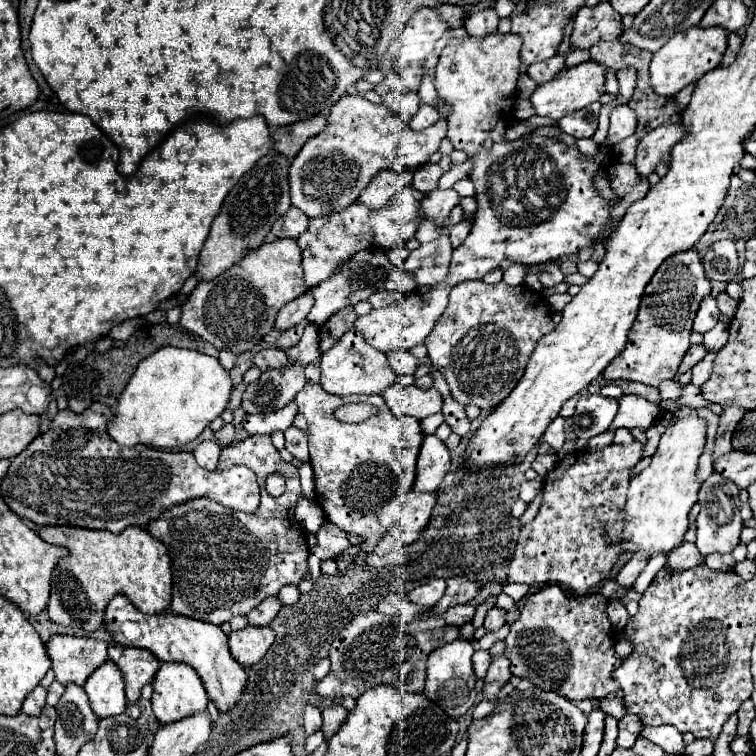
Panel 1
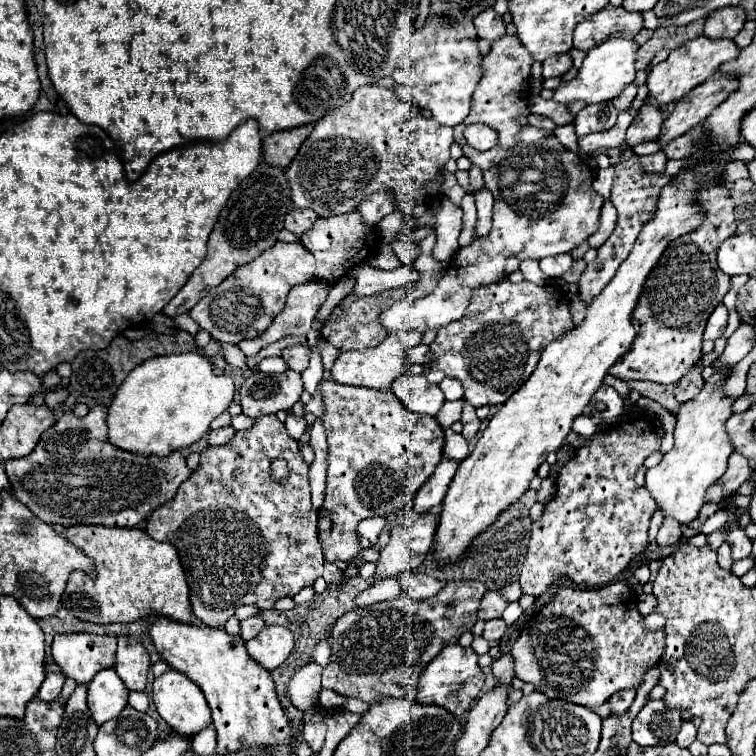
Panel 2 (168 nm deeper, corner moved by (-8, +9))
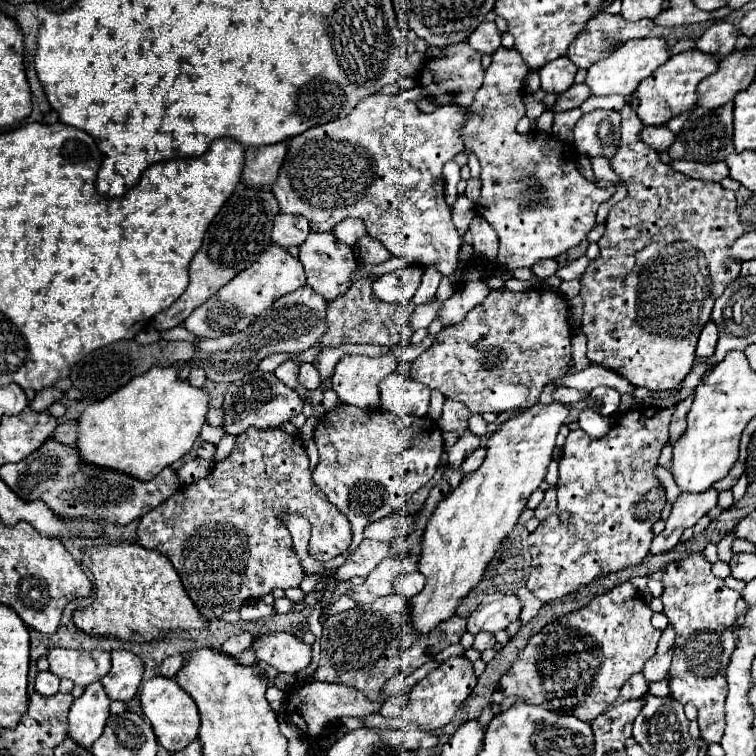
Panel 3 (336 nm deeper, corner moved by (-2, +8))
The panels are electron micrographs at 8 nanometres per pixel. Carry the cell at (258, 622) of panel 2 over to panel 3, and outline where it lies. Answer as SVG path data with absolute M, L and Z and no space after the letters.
M240 633L240 635L230 637L230 639L220 647L220 651L222 651L224 655L228 655L228 657L238 657L246 647L250 647L250 643L252 643L252 635L250 635L250 633Z

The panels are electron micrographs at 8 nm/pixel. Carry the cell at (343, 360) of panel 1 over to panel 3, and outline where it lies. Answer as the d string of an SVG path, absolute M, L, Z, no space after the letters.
M344 355L332 375L332 389L346 405L378 409L378 383L392 371L396 371L394 355L384 355L378 359L362 355Z

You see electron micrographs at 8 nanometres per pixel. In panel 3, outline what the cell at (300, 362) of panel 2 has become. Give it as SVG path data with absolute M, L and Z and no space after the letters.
M304 363L304 365L300 367L300 383L302 383L306 389L316 389L316 387L320 387L322 379L320 379L318 369L316 369L312 363Z

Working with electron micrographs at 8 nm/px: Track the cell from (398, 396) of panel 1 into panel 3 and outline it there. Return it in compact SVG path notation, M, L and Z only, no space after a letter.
M394 371L380 381L380 401L382 409L398 417L424 417L430 403L430 389L424 383L414 381L410 375Z

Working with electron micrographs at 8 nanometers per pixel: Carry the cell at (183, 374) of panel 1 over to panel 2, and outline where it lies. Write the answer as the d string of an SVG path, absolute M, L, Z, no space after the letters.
M194 350L170 356L156 356L136 366L118 388L108 408L108 420L106 420L108 440L114 446L120 446L122 450L168 456L172 450L180 450L198 442L210 428L210 422L218 414L222 414L232 404L232 400L234 400L234 380L226 374L214 374L214 364L206 356Z

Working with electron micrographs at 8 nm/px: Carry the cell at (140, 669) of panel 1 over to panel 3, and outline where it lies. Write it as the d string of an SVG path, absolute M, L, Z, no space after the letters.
M120 649L112 651L112 669L100 683L112 701L130 701L140 687L142 673L142 659L132 651Z

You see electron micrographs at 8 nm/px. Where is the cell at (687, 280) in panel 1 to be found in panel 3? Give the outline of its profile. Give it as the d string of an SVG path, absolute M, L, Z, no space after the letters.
M626 105L620 115L622 143L610 165L622 177L628 193L610 209L606 233L598 241L600 259L592 261L580 279L580 295L584 299L582 333L588 339L588 359L592 363L616 371L634 387L666 391L676 389L690 373L696 359L696 341L702 327L710 321L714 301L722 295L726 283L740 275L742 263L732 259L728 249L744 235L744 229L736 213L736 195L732 191L720 183L702 183L662 163L658 153L640 139L644 125L636 111Z

